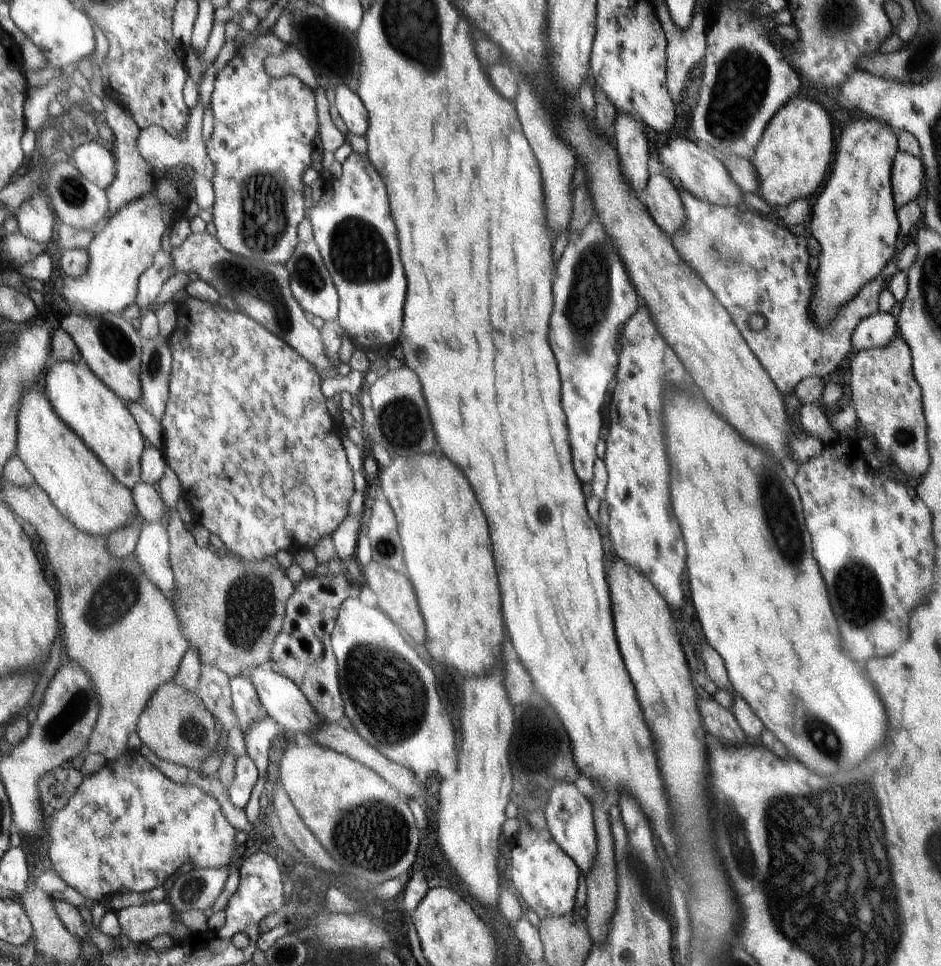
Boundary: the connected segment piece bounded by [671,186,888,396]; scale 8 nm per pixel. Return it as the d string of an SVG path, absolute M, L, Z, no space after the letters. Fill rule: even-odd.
M680 186L677 191L684 206L686 222L680 230L672 234L672 246L676 248L680 258L700 276L706 287L728 312L740 335L750 350L756 354L762 368L776 384L776 388L784 396L790 395L804 378L820 376L822 379L827 379L835 373L842 360L852 351L851 338L857 325L864 318L879 312L879 295L887 289L888 280L879 275L866 286L862 286L860 292L840 308L834 320L828 326L820 328L814 324L810 316L810 302L816 286L816 276L809 272L811 257L808 255L807 238L792 234L788 227L783 228L765 216L754 214L747 207L716 206L698 200L698 196L692 196ZM752 314L766 317L767 326L763 330L755 332L750 329L748 319Z

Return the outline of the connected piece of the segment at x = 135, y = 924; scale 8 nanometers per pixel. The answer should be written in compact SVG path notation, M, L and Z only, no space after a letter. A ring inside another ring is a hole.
M167 900L146 901L142 905L128 906L115 912L122 934L128 937L128 944L147 945L153 938L169 934L177 942L190 936L190 930L180 922Z

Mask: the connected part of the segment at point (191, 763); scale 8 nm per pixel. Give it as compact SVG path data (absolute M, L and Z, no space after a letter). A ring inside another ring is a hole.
M170 681L160 686L152 698L148 700L144 712L138 718L136 733L142 744L152 750L159 759L187 767L189 770L202 774L202 764L205 759L217 753L218 756L226 756L226 748L219 744L219 736L216 733L214 716L205 709L196 690L188 691Z

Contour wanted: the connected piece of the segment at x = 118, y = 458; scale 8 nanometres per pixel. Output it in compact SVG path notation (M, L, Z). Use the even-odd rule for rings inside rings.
M55 361L43 373L41 382L46 398L50 400L50 406L58 414L58 418L62 418L62 422L94 452L94 455L114 476L114 479L118 480L119 484L132 491L132 488L141 482L140 462L147 443L138 429L134 416L126 408L126 402L107 388L89 369L80 368L69 361Z

